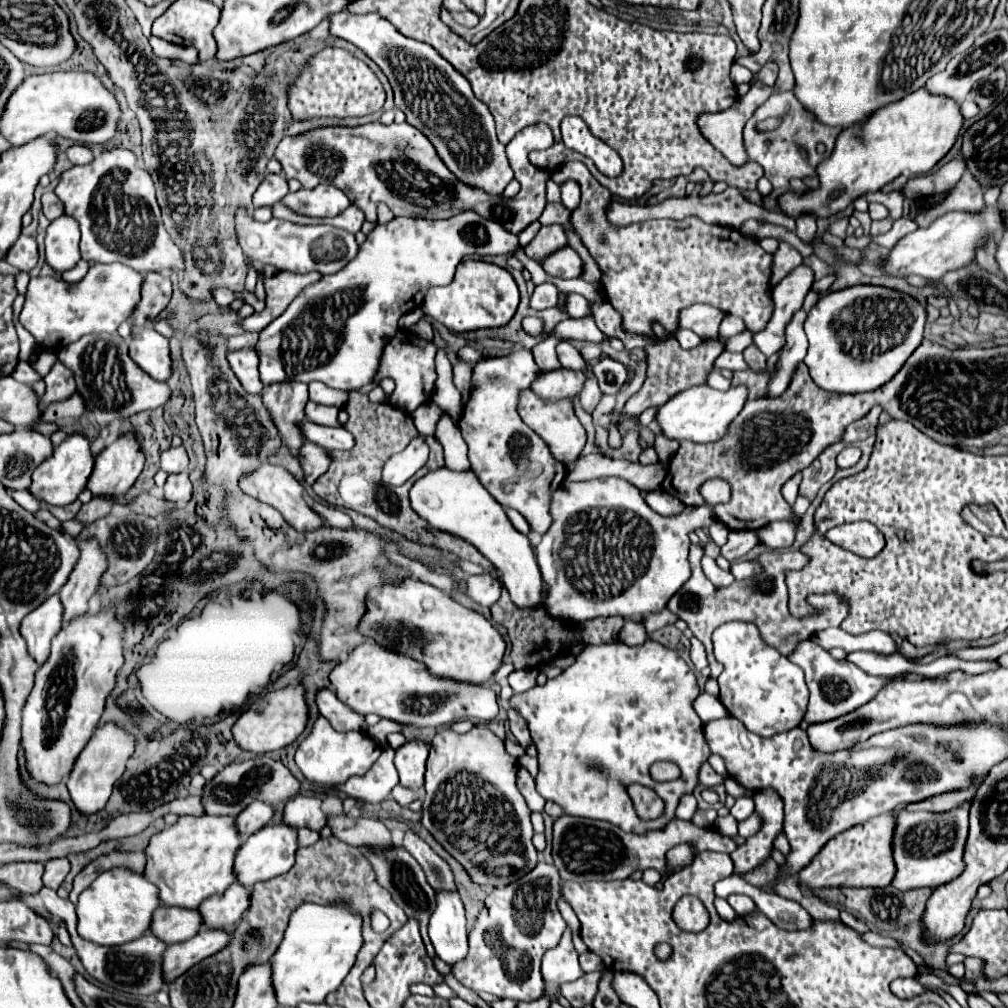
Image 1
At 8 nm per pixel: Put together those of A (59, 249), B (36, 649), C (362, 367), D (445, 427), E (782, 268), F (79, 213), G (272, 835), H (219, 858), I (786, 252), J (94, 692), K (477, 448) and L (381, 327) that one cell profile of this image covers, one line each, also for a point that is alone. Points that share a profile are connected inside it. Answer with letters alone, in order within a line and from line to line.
A
B
C L
D
E I
F
G
H
J
K

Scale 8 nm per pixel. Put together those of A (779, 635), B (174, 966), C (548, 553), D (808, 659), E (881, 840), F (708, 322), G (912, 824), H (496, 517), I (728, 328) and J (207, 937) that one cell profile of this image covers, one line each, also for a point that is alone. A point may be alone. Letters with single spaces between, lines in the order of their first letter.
A
B J
C
D
E
F
G
H
I

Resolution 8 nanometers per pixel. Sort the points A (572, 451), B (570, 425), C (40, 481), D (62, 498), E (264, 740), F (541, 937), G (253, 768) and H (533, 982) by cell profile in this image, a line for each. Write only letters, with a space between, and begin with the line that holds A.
A B
C D
E
F H
G

